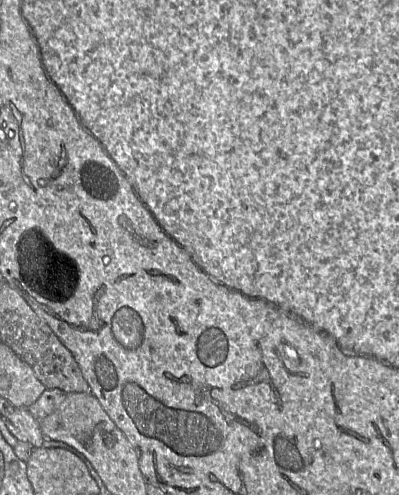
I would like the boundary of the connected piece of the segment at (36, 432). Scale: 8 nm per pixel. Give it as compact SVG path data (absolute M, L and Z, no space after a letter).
M15 408L3 418L8 430L18 441L28 442L34 448L42 447L46 438L40 430L39 421L27 408Z

